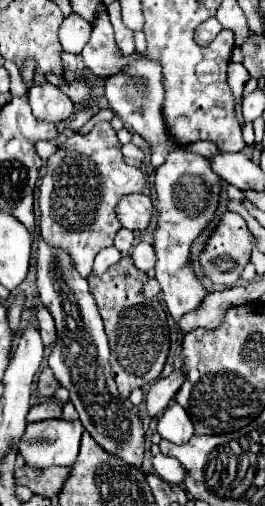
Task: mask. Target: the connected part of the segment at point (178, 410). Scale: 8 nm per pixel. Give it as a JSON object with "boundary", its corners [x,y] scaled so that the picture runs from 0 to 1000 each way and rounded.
{"boundary":[[[645,796],[623,816],[600,824],[600,840],[592,852],[615,868],[653,872],[668,879],[706,875],[728,864],[728,836],[713,828],[713,820],[698,816],[698,808],[668,796]]]}

